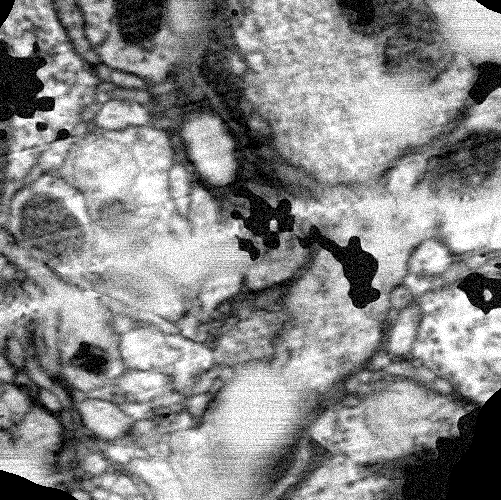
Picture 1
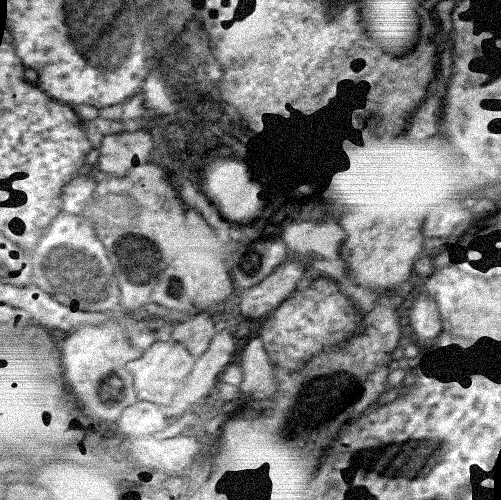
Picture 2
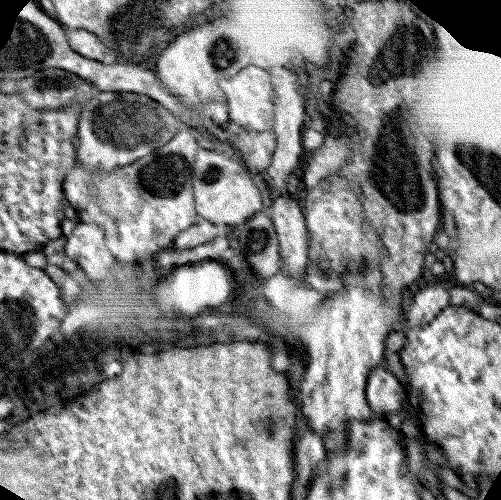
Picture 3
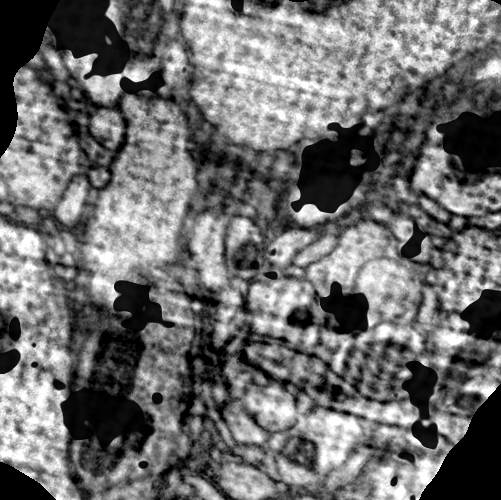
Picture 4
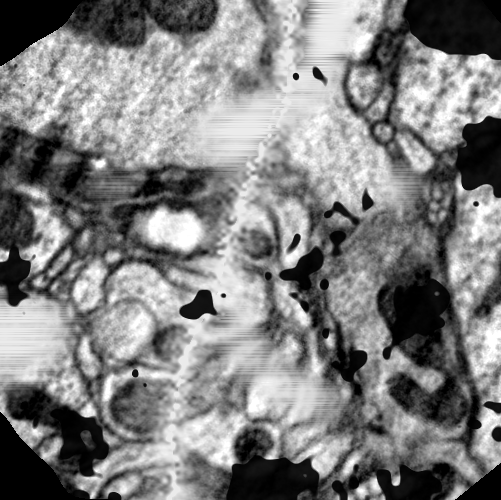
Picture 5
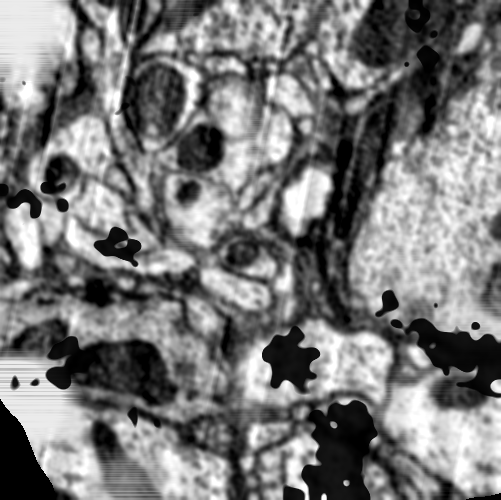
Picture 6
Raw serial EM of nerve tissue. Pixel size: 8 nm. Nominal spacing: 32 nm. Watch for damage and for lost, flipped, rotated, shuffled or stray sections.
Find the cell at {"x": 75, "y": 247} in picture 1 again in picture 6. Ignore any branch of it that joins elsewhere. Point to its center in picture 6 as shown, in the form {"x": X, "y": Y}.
{"x": 165, "y": 92}

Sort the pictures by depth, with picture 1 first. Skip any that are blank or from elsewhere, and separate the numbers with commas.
1, 4, 5, 6, 3, 2

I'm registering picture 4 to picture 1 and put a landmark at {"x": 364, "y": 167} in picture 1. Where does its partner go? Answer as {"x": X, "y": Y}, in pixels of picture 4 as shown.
{"x": 209, "y": 97}

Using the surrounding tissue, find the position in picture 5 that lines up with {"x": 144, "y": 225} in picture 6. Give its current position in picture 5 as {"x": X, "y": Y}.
{"x": 269, "y": 347}

